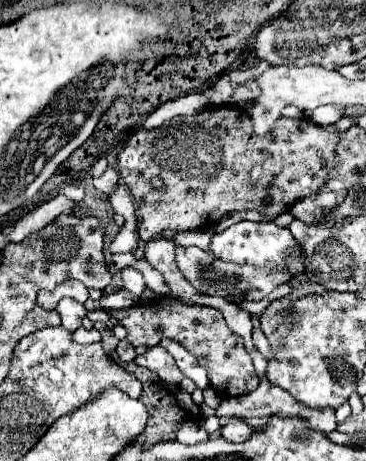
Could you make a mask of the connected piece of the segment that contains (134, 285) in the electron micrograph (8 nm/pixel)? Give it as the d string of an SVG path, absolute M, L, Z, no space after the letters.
M124 267L120 271L120 277L122 277L122 287L128 289L130 293L134 293L134 295L140 295L142 289L146 287L146 283L142 279L142 273L134 267Z

